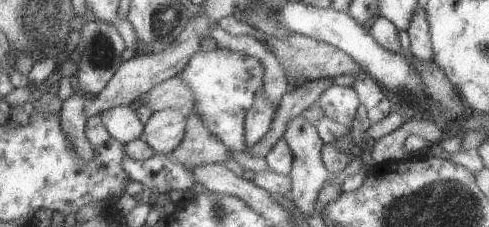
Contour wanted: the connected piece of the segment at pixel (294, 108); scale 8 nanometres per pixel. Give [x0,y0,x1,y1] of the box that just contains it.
[245,79,332,158]

